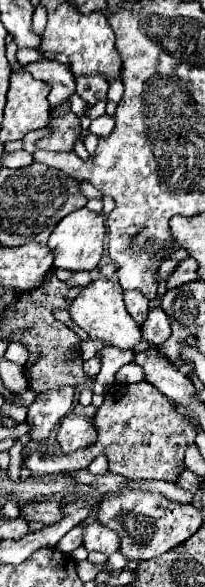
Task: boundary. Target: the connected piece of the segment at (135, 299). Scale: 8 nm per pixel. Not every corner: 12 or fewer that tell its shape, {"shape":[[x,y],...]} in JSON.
{"shape":[[126,290],[124,302],[130,316],[142,326],[148,300],[142,292]]}

